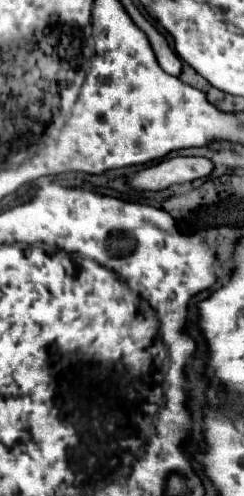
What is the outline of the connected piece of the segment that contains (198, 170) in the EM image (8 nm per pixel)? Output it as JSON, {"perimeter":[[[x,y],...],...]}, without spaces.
{"perimeter":[[[171,157],[139,171],[133,179],[129,179],[129,185],[141,191],[159,191],[171,185],[209,177],[213,169],[215,165],[207,157]]]}

